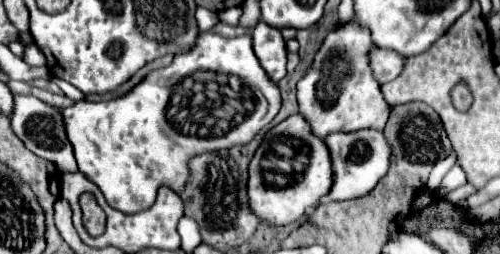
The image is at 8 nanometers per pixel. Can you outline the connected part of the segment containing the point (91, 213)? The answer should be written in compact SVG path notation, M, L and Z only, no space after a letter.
M83 193L79 203L82 209L82 221L87 232L97 237L105 232L106 215L91 193Z

